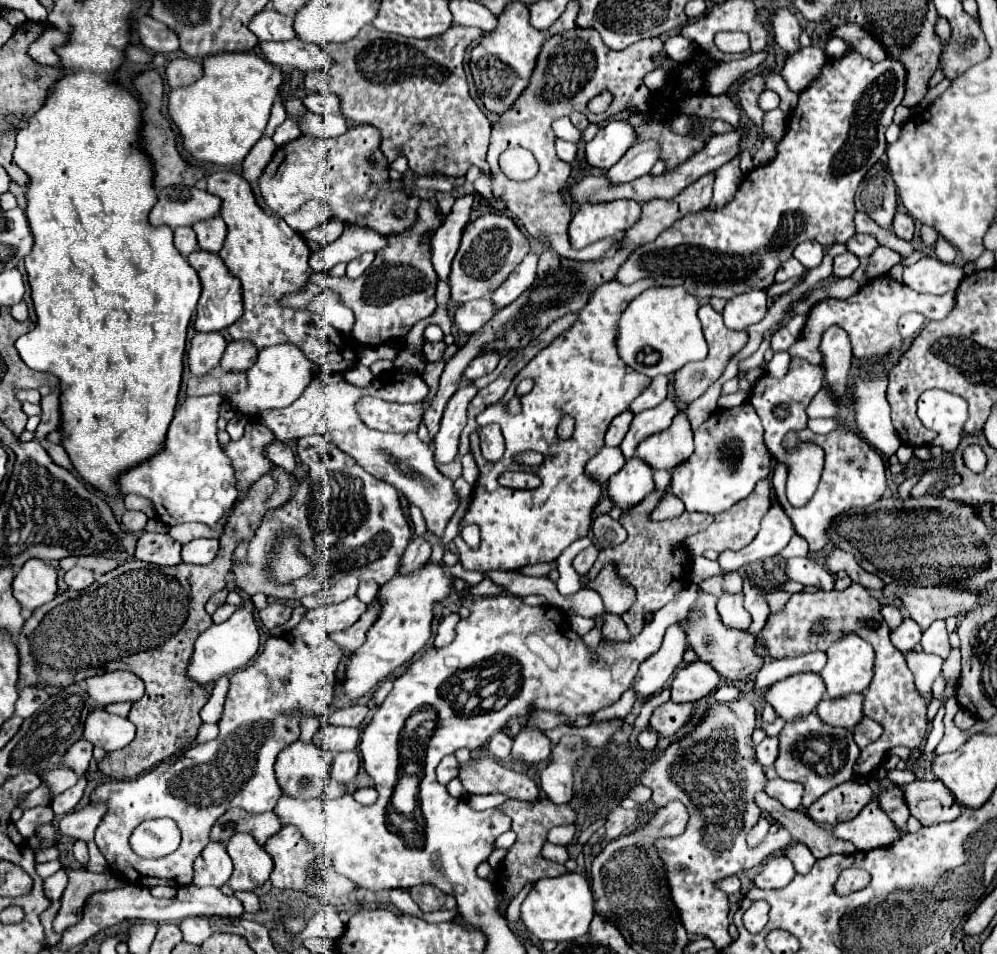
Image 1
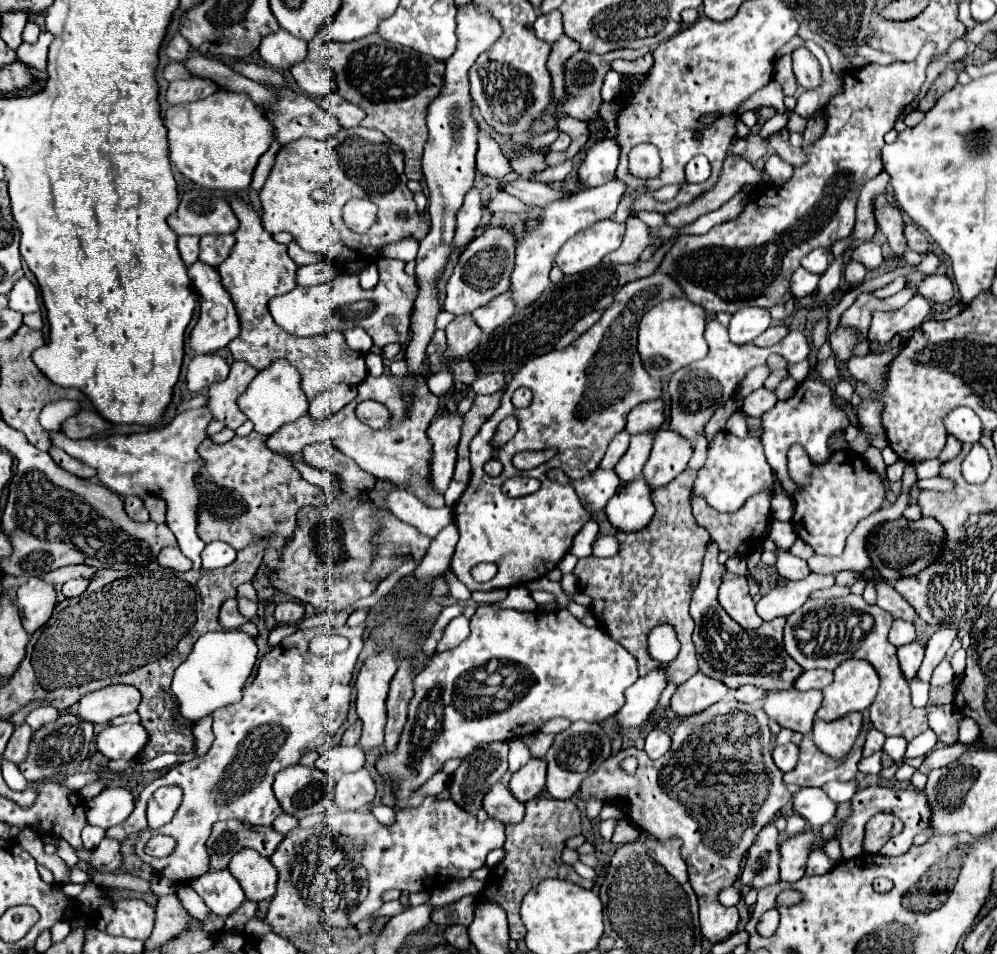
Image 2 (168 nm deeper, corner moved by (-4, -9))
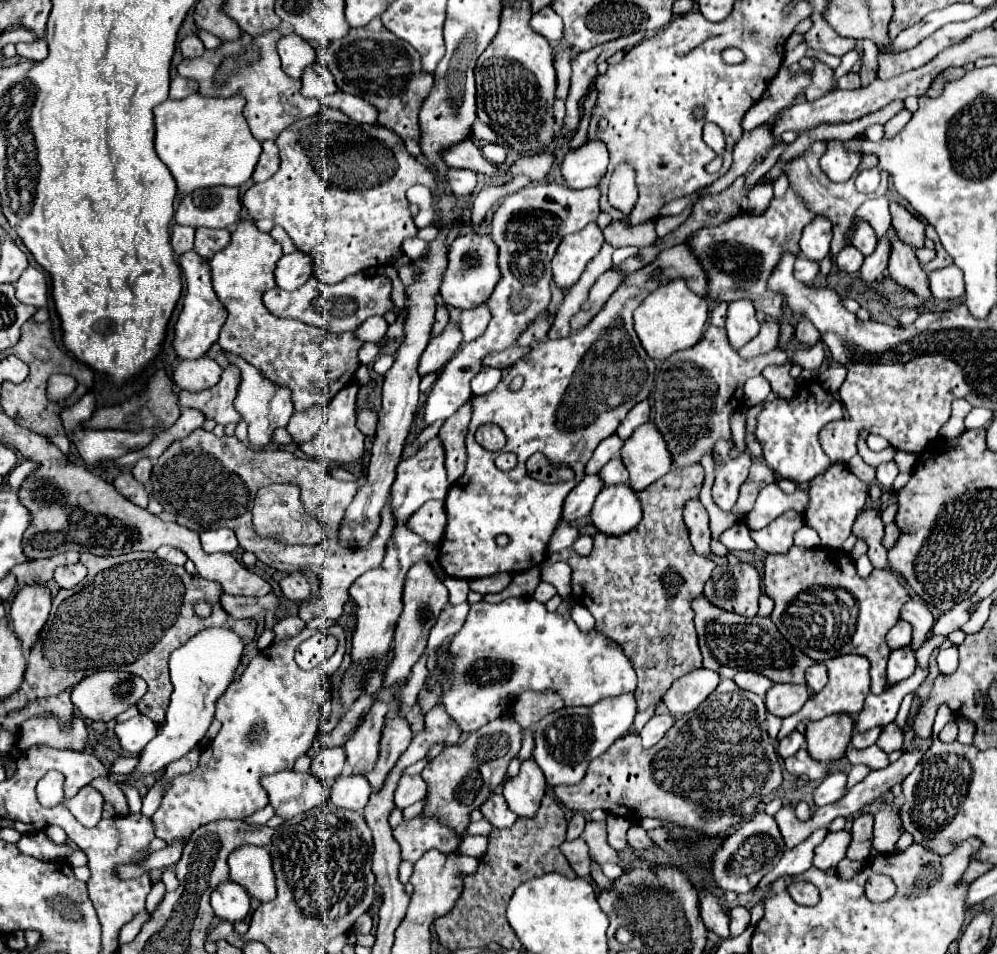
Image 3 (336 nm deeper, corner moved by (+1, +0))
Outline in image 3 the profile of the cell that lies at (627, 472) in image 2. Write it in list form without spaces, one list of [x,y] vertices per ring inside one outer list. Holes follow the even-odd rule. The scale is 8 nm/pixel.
[[[611,458],[611,462],[607,462],[607,466],[603,466],[599,476],[605,482],[605,486],[627,482],[627,468],[623,466],[621,458]]]

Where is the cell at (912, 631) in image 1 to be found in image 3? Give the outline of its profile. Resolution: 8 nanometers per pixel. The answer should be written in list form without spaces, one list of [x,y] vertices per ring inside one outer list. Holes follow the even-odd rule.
[[[903,646],[899,650],[893,650],[891,658],[889,658],[889,664],[887,664],[889,686],[903,680],[903,678],[909,678],[915,672],[915,666],[917,666],[915,650],[911,646]]]

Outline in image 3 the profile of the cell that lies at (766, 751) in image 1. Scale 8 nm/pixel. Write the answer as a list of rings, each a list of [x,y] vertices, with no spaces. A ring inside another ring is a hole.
[[[793,730],[789,736],[785,736],[785,738],[779,742],[777,752],[779,752],[779,756],[785,760],[785,758],[793,756],[793,754],[803,746],[803,744],[805,744],[805,736],[799,734],[797,730]]]

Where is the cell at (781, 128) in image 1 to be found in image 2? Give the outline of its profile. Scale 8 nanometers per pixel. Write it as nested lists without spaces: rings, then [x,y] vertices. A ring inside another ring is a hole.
[[[776,153],[768,157],[768,161],[766,161],[764,169],[766,169],[766,171],[772,175],[774,185],[784,185],[784,183],[786,183],[786,181],[792,177],[792,173],[794,173],[794,169],[792,169],[788,163],[780,161],[780,157],[778,157]]]

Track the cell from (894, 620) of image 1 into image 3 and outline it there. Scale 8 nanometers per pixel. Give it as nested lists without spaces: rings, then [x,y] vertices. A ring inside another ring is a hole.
[[[899,620],[889,632],[887,632],[887,644],[889,648],[903,648],[911,644],[911,624],[905,620]]]

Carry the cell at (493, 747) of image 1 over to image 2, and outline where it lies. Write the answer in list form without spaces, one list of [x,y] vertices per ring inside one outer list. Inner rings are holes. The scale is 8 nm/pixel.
[[[514,739],[510,743],[510,755],[508,755],[508,761],[510,761],[510,771],[516,773],[520,767],[524,767],[530,759],[530,753],[526,749],[526,745],[520,741],[520,739]]]

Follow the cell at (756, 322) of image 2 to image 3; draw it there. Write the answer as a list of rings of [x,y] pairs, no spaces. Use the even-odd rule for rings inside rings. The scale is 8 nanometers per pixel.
[[[737,300],[737,302],[729,304],[725,330],[729,334],[729,342],[735,350],[739,350],[751,338],[757,336],[757,332],[761,328],[761,322],[757,320],[755,312],[757,312],[755,306],[747,300]]]

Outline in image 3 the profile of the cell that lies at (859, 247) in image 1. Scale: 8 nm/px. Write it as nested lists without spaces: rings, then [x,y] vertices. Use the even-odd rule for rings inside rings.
[[[861,222],[857,224],[857,230],[855,230],[855,236],[851,240],[851,244],[863,254],[863,256],[869,256],[873,254],[875,246],[877,246],[877,238],[875,238],[875,230],[867,224],[867,222]]]

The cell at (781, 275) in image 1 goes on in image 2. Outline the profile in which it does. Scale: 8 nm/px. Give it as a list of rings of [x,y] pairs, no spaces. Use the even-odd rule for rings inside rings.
[[[798,267],[792,275],[792,293],[796,299],[800,297],[806,297],[806,295],[812,295],[818,287],[818,279],[820,275],[814,275],[810,271],[806,271],[804,267]]]

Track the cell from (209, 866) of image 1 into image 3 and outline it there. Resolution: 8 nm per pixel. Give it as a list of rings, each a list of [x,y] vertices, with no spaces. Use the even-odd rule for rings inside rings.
[[[227,880],[211,892],[211,906],[217,916],[227,918],[229,922],[239,922],[249,914],[249,894],[243,886]]]

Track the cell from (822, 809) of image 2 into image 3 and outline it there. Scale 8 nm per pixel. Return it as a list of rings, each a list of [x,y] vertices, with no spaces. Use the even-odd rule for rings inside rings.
[[[833,772],[825,776],[823,782],[813,790],[813,804],[819,808],[837,802],[845,794],[845,784],[847,784],[847,774],[843,772]]]

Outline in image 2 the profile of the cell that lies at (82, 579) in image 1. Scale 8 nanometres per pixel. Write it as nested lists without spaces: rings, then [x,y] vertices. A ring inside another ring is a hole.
[[[72,579],[62,585],[62,593],[66,597],[76,597],[76,595],[82,595],[86,587],[88,587],[88,579]]]

